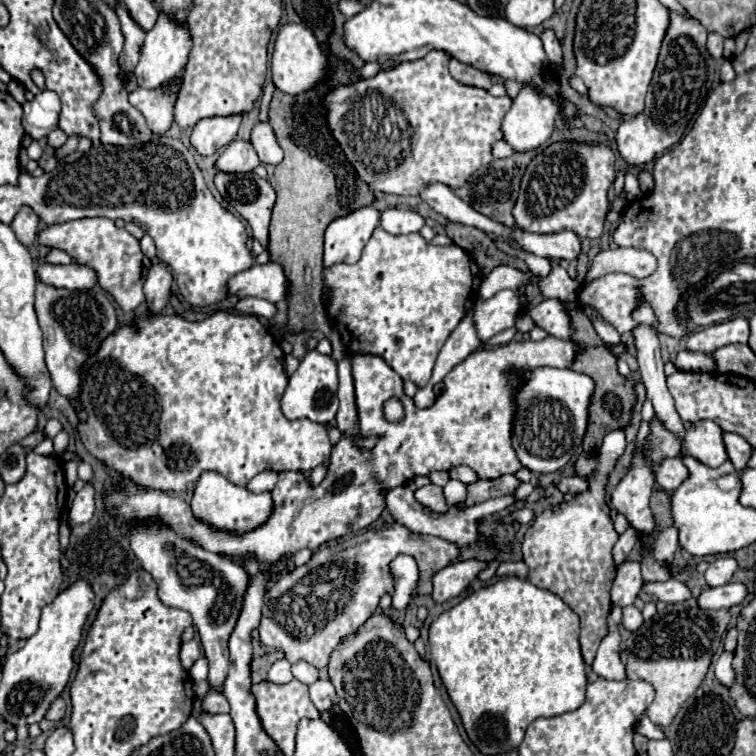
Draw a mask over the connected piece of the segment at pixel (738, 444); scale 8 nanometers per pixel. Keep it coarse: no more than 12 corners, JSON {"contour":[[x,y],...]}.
{"contour":[[724,433],[724,447],[742,473],[752,447],[736,433]]}

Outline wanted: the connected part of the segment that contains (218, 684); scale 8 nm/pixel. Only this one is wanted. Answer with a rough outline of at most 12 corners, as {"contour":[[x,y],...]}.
{"contour":[[138,525],[130,547],[164,605],[188,611],[208,659],[202,711],[222,693],[246,571]]}

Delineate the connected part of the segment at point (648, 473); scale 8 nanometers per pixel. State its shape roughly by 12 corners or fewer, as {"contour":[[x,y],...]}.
{"contour":[[658,417],[634,451],[612,505],[648,535],[654,529],[650,495],[654,465],[680,453],[676,433]]}

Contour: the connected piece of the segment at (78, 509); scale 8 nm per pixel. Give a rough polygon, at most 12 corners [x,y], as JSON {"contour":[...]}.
{"contour":[[86,483],[74,497],[68,525],[90,521],[96,509],[94,487]]}

